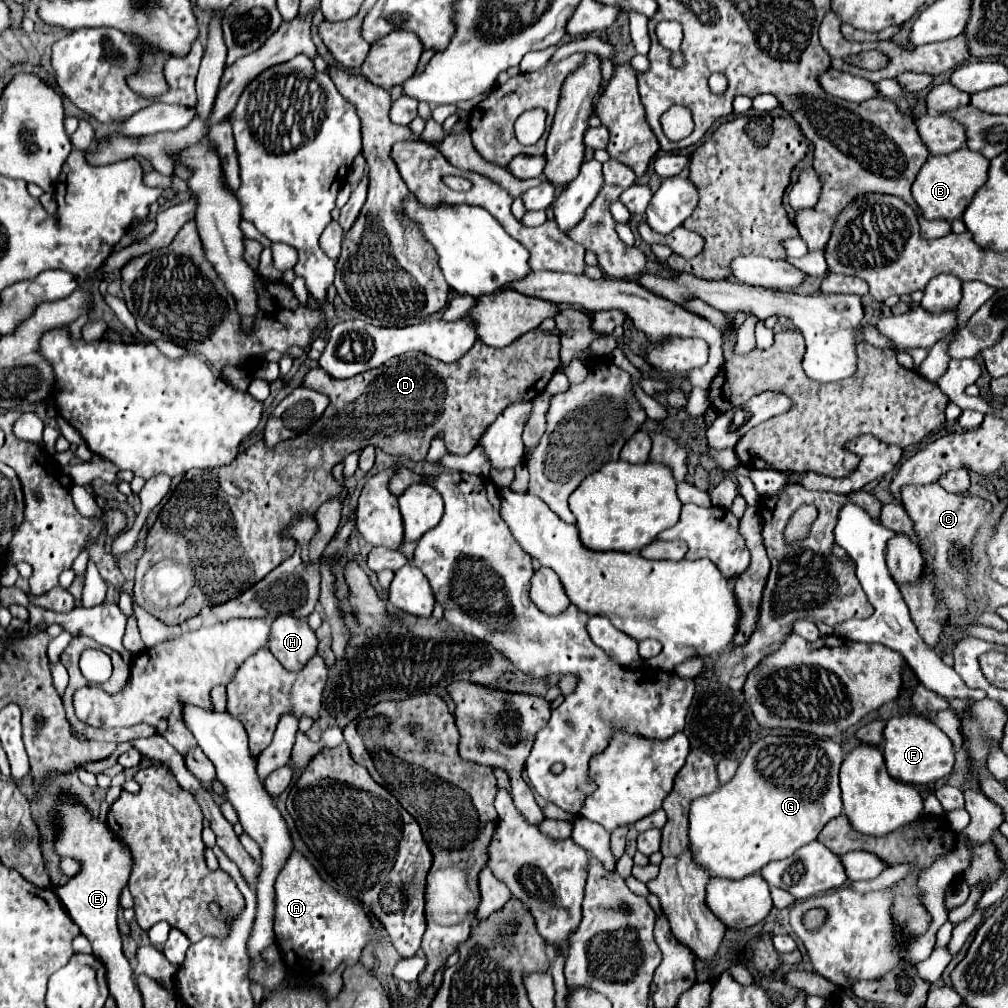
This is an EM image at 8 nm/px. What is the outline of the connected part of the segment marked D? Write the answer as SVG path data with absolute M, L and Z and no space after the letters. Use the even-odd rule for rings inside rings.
M536 328L514 340L510 348L502 350L490 348L476 340L474 348L456 364L444 364L432 356L426 356L424 352L408 352L388 360L380 368L366 370L346 380L336 380L326 370L312 368L306 374L304 384L330 398L322 418L310 426L308 432L272 448L268 448L264 440L258 440L248 450L240 452L230 466L212 470L192 468L186 472L184 480L172 492L170 500L160 510L156 524L148 532L144 556L136 566L136 580L132 590L134 602L166 626L174 626L200 614L204 606L216 606L238 596L244 588L260 582L268 572L282 564L282 560L294 554L294 540L282 536L282 530L288 528L296 516L314 514L326 500L344 500L348 496L346 486L334 480L332 468L340 464L350 452L374 444L374 436L384 436L386 444L388 436L388 454L410 460L424 460L434 434L444 432L448 452L466 456L472 452L472 448L476 448L482 432L506 406L514 402L530 402L544 392L560 364L558 352L558 332L542 332ZM176 584L180 588L188 588L188 596L180 604L176 604Z

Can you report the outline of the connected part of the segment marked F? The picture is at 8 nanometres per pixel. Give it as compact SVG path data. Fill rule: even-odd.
M902 714L888 720L884 730L884 760L888 774L900 782L924 786L950 774L954 766L954 748L950 750L950 738L934 724L916 714Z

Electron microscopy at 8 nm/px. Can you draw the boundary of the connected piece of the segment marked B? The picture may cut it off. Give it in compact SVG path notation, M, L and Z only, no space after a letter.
M960 148L950 154L942 156L930 156L930 160L922 166L916 182L912 184L912 196L922 210L922 216L926 220L956 220L964 214L966 206L974 198L980 186L988 180L988 166L990 160L986 160L980 152L972 152L968 148Z

